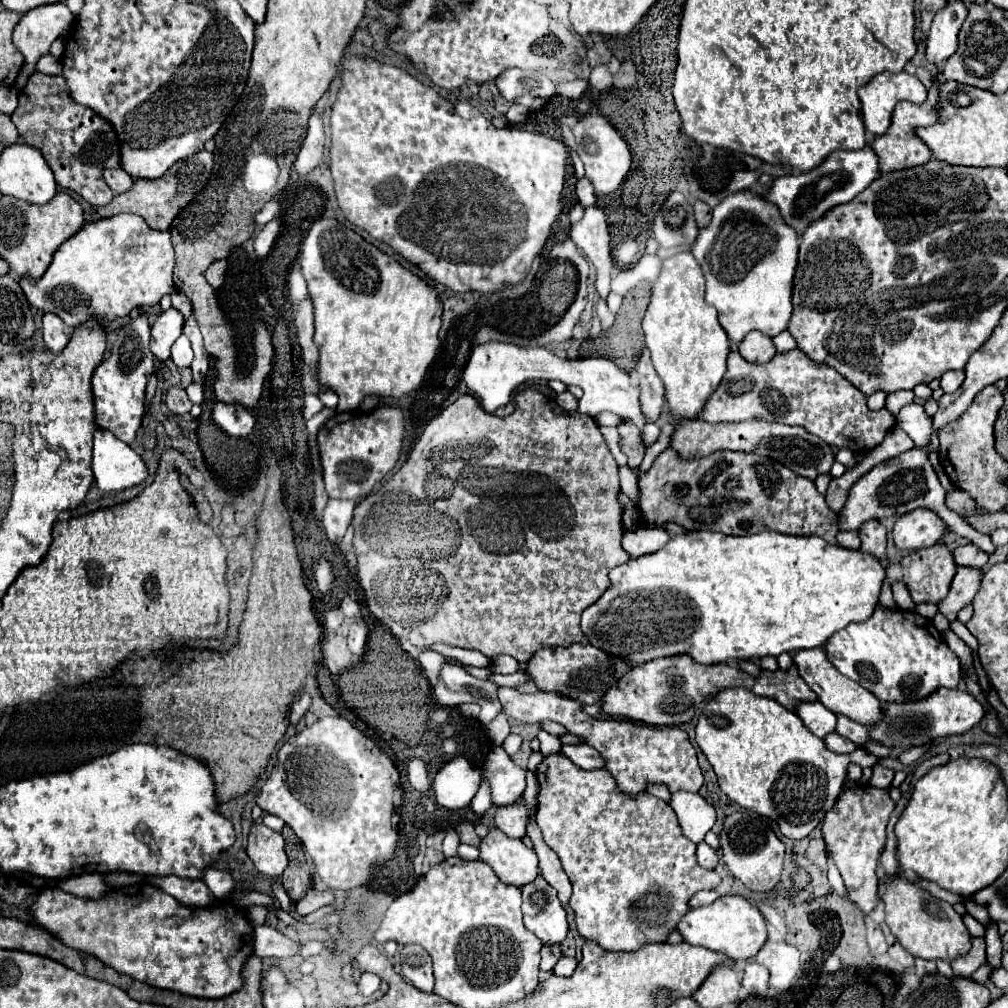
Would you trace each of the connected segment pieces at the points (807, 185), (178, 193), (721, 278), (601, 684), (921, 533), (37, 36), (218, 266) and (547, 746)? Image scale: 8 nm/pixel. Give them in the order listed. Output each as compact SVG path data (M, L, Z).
M869 146L853 152L837 150L811 172L777 178L769 192L765 194L765 200L779 208L779 214L787 226L791 226L797 234L803 234L813 220L819 220L835 206L853 200L861 190L865 190L875 180L877 174L879 174L877 156L871 152Z
M203 150L197 156L189 156L181 162L177 162L173 168L169 168L169 172L165 172L165 176L161 176L161 180L133 182L133 188L129 192L115 196L107 206L95 208L97 220L101 220L105 216L117 216L117 214L137 214L149 224L149 228L159 230L159 232L169 230L173 220L179 216L179 212L195 200L195 196L201 188L205 188L211 172L213 172L213 154Z
M753 192L727 196L713 208L713 220L691 244L691 254L703 268L707 280L707 302L719 312L719 324L725 328L733 346L751 330L773 338L787 328L791 318L791 290L797 266L799 236L773 222L773 208Z
M573 644L569 648L543 648L531 656L527 662L527 676L541 692L557 692L565 698L577 700L583 706L595 704L601 700L603 692L617 684L617 680L629 670L629 664L621 664L621 660L613 660L613 656L605 656L599 648L591 644Z
M927 508L909 512L895 522L893 542L899 550L919 550L933 546L945 534L945 522Z
M65 2L45 4L21 16L13 32L13 40L17 48L21 48L21 54L25 56L25 68L20 71L16 79L19 90L27 85L29 76L35 72L37 60L49 52L49 46L65 30L69 30L71 24L73 24L73 14Z
M219 260L219 262L213 262L207 270L205 270L205 276L207 276L207 282L213 286L213 288L218 289L225 282L227 271L227 260Z
M541 730L541 732L537 734L537 738L539 738L539 742L541 742L541 754L543 754L543 756L553 754L553 752L559 752L559 748L563 746L557 736L551 736L551 734L547 734L545 730Z

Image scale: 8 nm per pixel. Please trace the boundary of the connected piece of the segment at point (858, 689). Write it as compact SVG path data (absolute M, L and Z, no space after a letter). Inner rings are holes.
M813 648L809 652L797 652L793 654L793 662L797 666L799 676L805 680L805 684L817 694L817 698L823 702L825 708L829 708L835 714L845 714L855 722L867 724L869 720L877 720L877 716L881 714L881 702L869 692L865 690L861 684L853 682L851 678L841 676L833 664L829 664L825 650L823 648Z

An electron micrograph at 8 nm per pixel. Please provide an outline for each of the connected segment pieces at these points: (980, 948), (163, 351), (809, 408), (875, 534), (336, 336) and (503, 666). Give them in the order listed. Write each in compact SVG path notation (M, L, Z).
M971 938L971 950L967 954L963 954L963 956L953 958L951 966L953 966L953 972L955 974L971 976L985 960L987 960L985 938Z
M169 308L159 314L157 322L151 326L151 352L159 360L169 358L169 350L173 342L181 336L183 332L183 314L177 308Z
M799 348L785 354L775 354L769 364L749 364L737 350L731 350L721 384L707 398L695 420L709 424L763 420L803 426L807 432L819 436L827 444L851 448L855 452L881 444L889 428L895 424L895 418L885 408L881 412L869 412L865 396L857 392L853 384L841 378L839 372L833 372L833 368L811 362Z
M867 520L859 528L861 536L861 552L875 556L877 560L885 560L885 526L881 526L877 520Z
M321 218L309 228L301 250L301 272L307 282L315 312L319 382L337 392L337 412L357 410L363 396L367 394L401 398L423 382L427 368L437 356L437 332L441 328L443 312L443 302L433 286L335 218Z
M497 656L493 658L489 670L495 674L513 674L517 670L517 660L513 660L511 656Z

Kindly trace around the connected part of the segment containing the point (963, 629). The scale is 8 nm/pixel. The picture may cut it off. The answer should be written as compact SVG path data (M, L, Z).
M955 620L955 622L951 622L951 630L971 648L971 650L977 650L977 640L971 636L971 632L967 630L967 626L963 624L963 622L959 622L959 620Z

